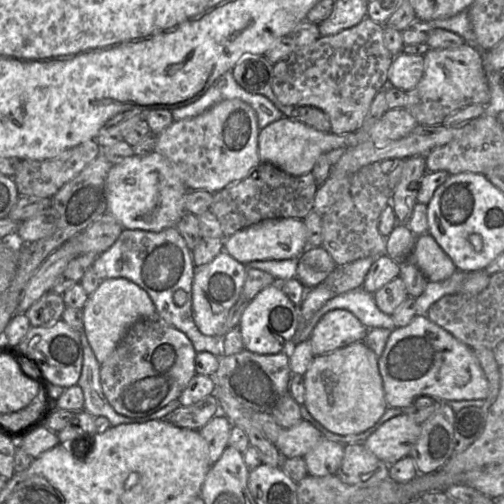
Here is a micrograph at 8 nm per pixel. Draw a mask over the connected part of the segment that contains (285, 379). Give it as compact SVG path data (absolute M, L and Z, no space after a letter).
M243 349L240 353L223 355L214 374L217 386L227 389L243 406L260 413L273 414L282 398L289 393L290 353L260 355Z

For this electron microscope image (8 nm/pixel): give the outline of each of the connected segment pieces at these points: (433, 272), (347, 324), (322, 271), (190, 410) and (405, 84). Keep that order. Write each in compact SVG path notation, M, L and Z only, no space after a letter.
M428 232L417 237L413 260L426 279L431 282L445 281L458 270L451 258Z
M333 309L317 322L310 336L313 356L327 354L364 341L369 329L350 311Z
M308 246L298 257L296 278L306 287L315 288L337 267L330 254L322 247Z
M208 395L193 405L180 406L163 419L177 427L199 431L218 413L216 397Z
M403 51L394 56L388 70L388 85L405 92L413 89L424 73L424 55L406 54Z

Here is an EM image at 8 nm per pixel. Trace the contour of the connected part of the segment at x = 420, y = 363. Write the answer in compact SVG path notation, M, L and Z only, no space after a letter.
M416 314L404 327L392 330L378 368L389 407L407 407L420 396L442 402L484 399L489 396L489 382L471 347L433 323L427 315Z

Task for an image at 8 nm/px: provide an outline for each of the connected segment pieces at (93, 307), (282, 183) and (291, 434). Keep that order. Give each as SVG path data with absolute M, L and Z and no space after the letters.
M126 278L102 280L98 288L88 295L83 308L84 330L97 361L102 364L138 321L156 318L156 307L142 288Z
M261 162L245 179L214 193L210 211L218 219L226 238L267 219L304 220L313 211L318 187L312 172L293 176L271 163Z
M301 419L296 425L282 429L275 446L282 457L304 457L324 437L312 424Z

